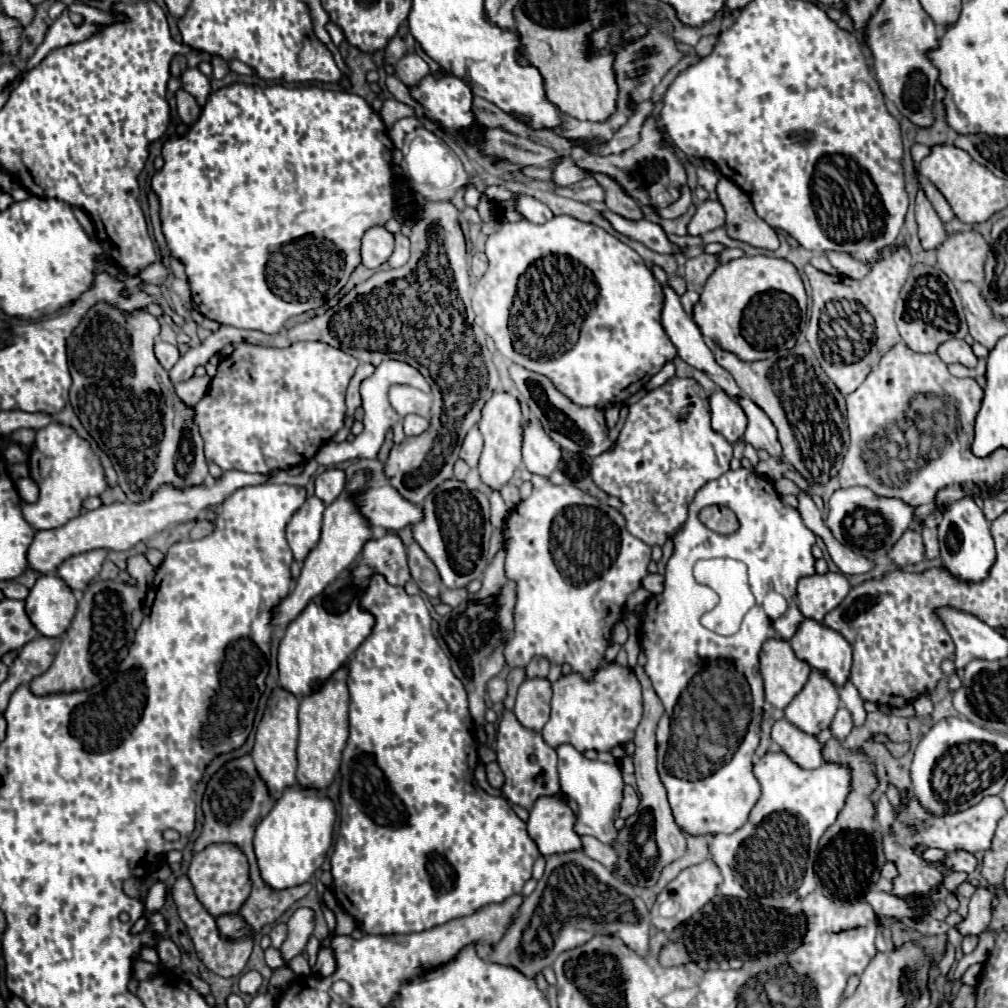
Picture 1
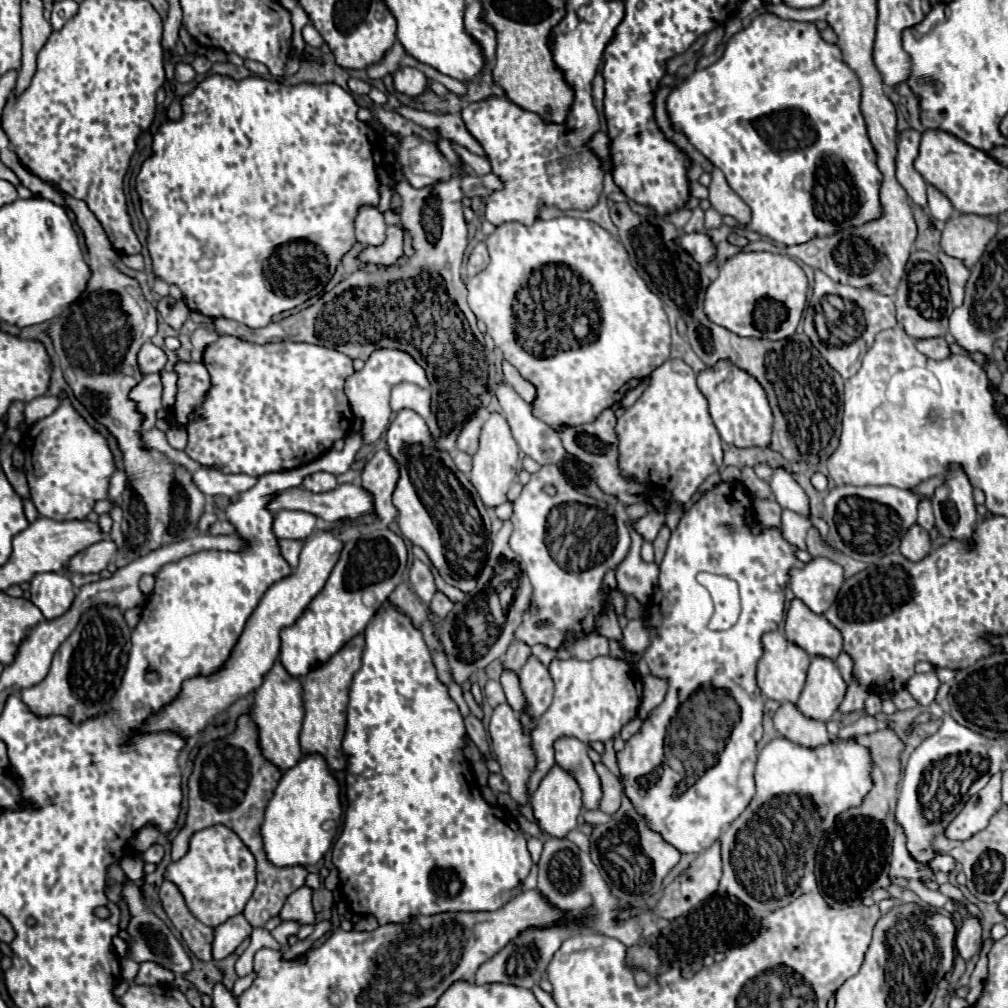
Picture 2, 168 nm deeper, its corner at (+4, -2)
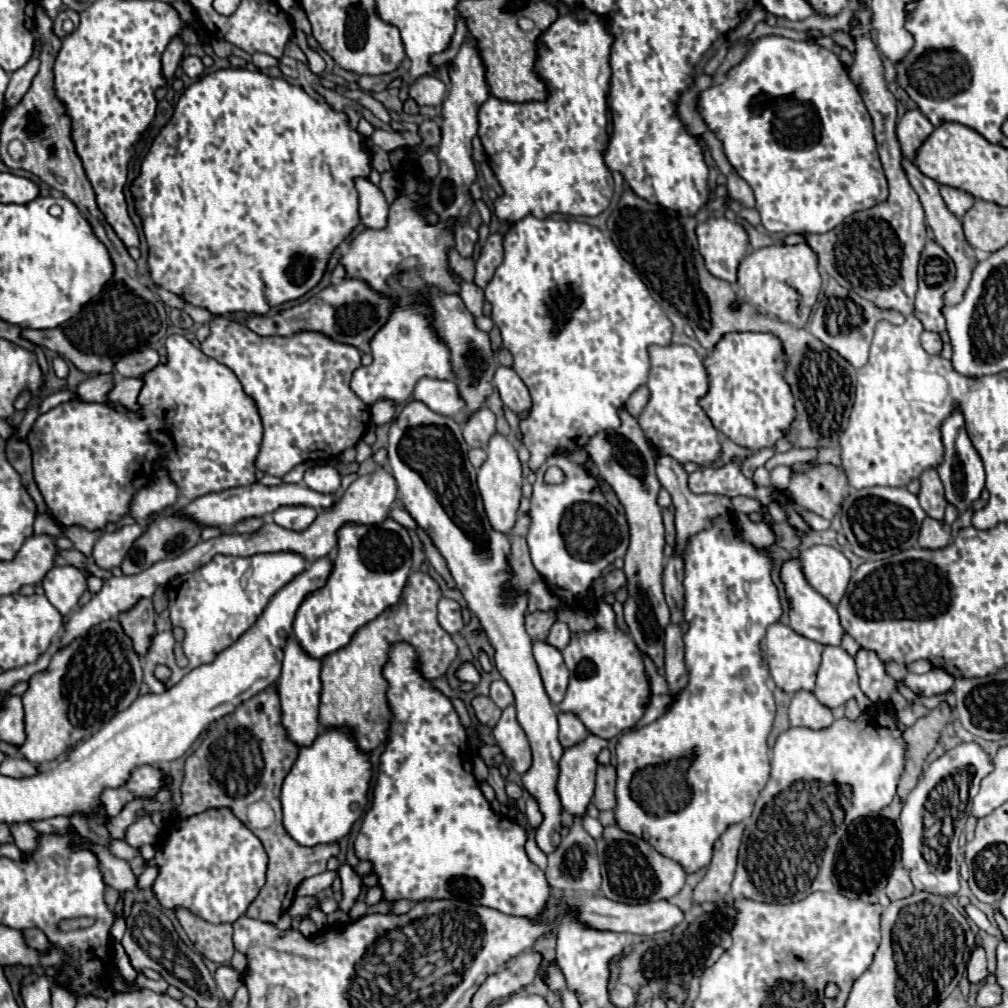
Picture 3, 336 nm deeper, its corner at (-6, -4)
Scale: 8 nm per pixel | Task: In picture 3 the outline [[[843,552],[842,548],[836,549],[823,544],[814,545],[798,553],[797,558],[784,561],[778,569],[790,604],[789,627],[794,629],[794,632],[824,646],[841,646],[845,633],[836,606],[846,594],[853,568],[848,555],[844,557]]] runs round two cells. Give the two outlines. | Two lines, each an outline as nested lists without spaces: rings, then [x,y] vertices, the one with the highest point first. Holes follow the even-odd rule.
[[[818,544],[798,553],[798,558],[801,561],[803,573],[808,583],[835,606],[838,606],[838,602],[844,598],[847,585],[850,582],[851,575],[853,575],[849,557],[848,555],[844,557],[843,552],[844,549],[842,548],[836,549],[832,546]]]
[[[799,558],[787,559],[778,569],[780,580],[783,583],[783,589],[786,591],[790,610],[789,627],[794,629],[794,632],[808,637],[811,641],[822,643],[822,645],[841,646],[844,629],[840,623],[840,618],[835,605],[832,605],[826,597],[820,595],[810,583],[806,580],[803,573],[801,561]]]

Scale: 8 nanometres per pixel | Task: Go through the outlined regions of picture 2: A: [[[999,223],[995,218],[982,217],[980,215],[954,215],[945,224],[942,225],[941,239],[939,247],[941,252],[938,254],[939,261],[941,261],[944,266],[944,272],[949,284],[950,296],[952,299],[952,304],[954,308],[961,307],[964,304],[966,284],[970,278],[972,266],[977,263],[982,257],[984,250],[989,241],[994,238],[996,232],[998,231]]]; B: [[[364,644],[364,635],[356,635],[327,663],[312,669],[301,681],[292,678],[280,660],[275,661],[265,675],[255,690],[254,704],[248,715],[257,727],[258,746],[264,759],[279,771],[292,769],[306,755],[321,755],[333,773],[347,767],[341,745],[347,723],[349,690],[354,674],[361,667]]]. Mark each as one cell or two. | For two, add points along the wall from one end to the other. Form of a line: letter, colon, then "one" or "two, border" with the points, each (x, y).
A: two, border (941, 252), (957, 258), (970, 270)
B: two, border (300, 681), (304, 713), (298, 741), (303, 755)

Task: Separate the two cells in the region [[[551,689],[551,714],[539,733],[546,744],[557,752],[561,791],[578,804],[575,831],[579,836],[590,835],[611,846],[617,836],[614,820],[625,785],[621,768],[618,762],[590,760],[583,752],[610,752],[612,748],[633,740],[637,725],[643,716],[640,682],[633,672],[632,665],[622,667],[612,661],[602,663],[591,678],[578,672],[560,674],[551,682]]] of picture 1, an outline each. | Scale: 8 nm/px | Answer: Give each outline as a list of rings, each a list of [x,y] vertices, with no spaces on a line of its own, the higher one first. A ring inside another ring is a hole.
[[[616,661],[602,663],[591,678],[578,672],[560,674],[551,682],[551,689],[551,714],[539,733],[553,749],[570,744],[581,752],[610,752],[612,748],[627,744],[635,737],[637,725],[643,716],[643,697],[632,665],[622,667]]]
[[[560,745],[555,749],[558,756],[557,769],[561,791],[578,804],[575,831],[579,836],[590,835],[606,845],[614,844],[617,829],[614,820],[617,817],[620,803],[623,798],[625,782],[618,762],[607,763],[599,760],[590,760],[578,751],[573,745]]]

